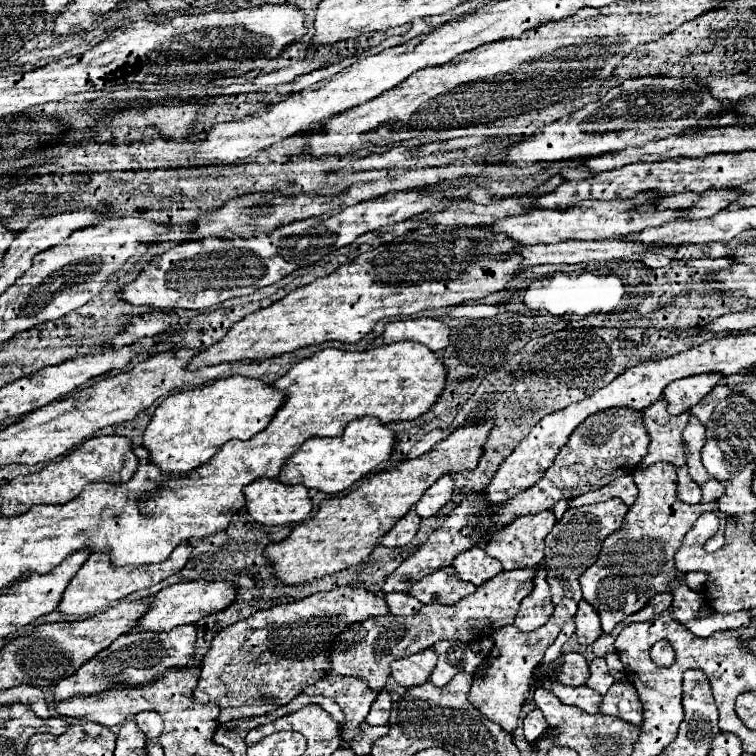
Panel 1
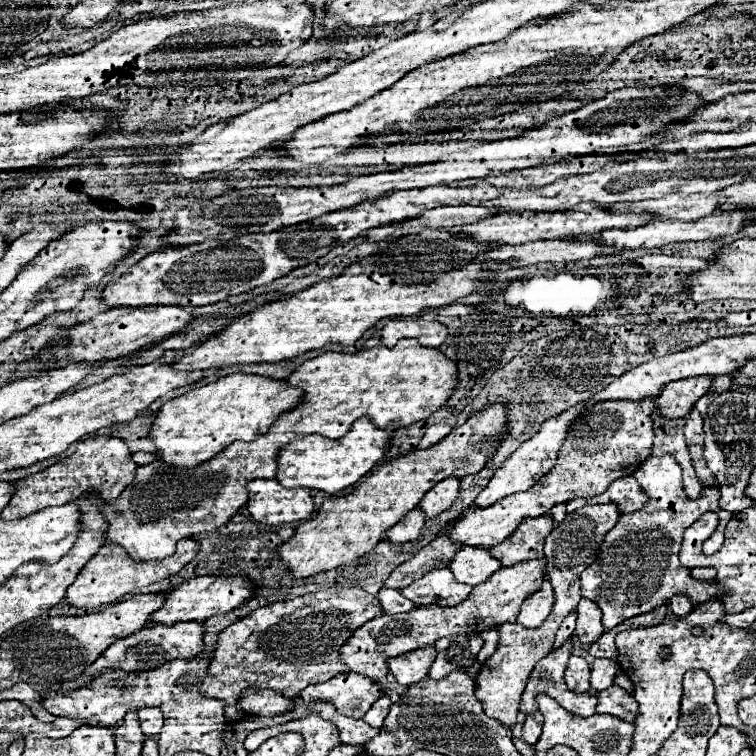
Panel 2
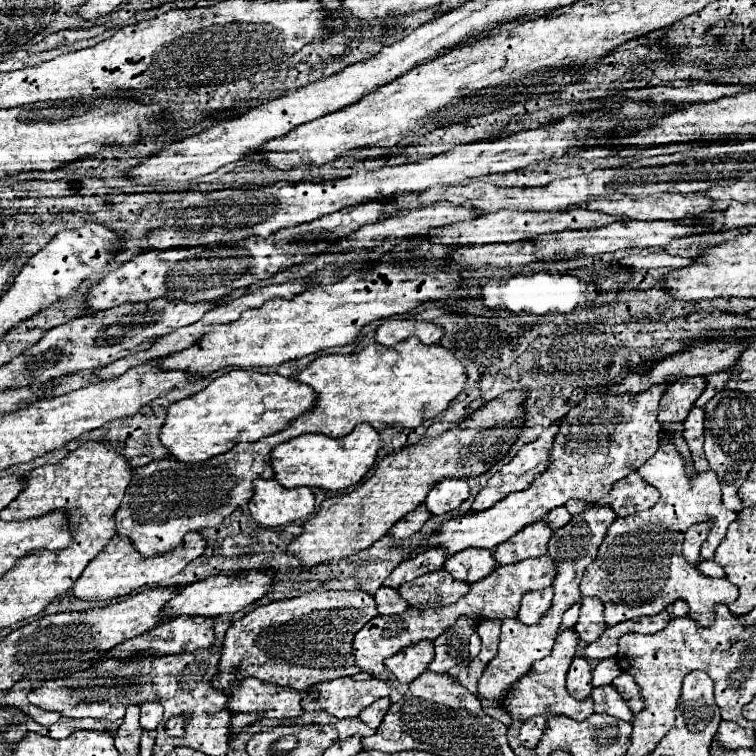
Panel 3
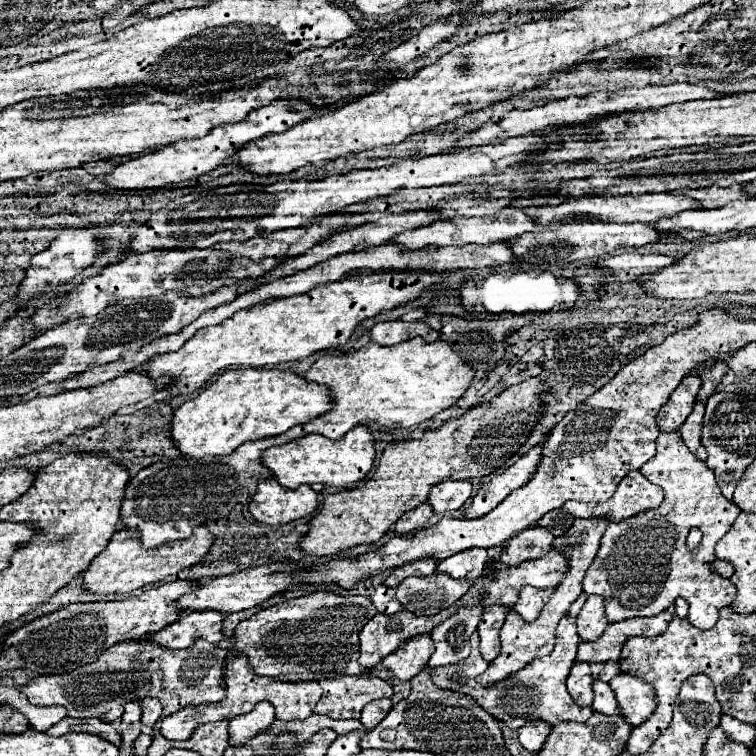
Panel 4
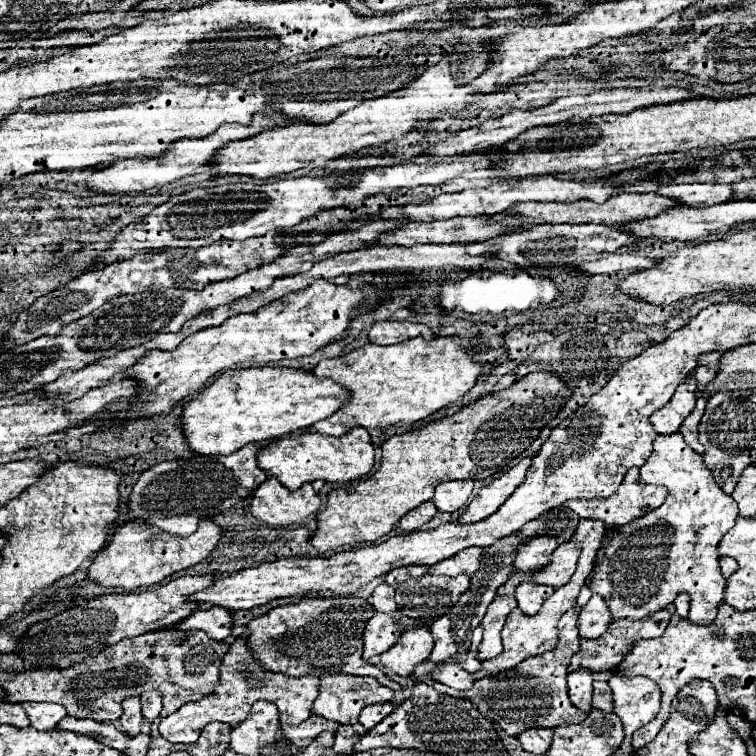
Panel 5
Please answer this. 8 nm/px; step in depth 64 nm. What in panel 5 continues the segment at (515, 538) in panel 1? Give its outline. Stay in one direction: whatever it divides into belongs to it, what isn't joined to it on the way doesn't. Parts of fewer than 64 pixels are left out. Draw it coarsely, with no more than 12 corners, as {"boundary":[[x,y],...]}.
{"boundary":[[538,536],[522,544],[514,566],[520,572],[538,572],[548,566],[558,542]]}

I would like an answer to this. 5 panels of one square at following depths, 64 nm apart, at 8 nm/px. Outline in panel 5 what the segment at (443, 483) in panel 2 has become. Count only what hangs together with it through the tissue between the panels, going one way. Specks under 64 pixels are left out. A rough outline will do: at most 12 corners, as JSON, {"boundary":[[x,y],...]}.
{"boundary":[[472,480],[442,482],[434,504],[440,512],[464,508],[472,494]]}

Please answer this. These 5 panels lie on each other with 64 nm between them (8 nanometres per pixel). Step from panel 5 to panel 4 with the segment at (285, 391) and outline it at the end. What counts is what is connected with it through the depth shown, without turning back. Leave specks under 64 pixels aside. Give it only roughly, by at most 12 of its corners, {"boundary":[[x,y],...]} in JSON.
{"boundary":[[224,370],[172,418],[190,458],[230,454],[332,408],[286,370]]}

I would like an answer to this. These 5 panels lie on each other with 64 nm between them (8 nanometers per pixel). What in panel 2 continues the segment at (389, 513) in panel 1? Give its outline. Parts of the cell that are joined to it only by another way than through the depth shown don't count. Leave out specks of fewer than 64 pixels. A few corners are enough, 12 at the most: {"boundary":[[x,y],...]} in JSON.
{"boundary":[[506,402],[326,498],[278,548],[304,578],[358,560],[448,476],[480,472]]}

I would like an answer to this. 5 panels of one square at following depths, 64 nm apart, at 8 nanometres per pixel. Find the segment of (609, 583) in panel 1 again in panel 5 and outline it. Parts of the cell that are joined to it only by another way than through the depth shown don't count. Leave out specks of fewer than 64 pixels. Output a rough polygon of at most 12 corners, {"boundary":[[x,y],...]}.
{"boundary":[[680,432],[639,483],[660,508],[614,532],[590,590],[612,618],[724,602],[718,544],[738,506]]}

